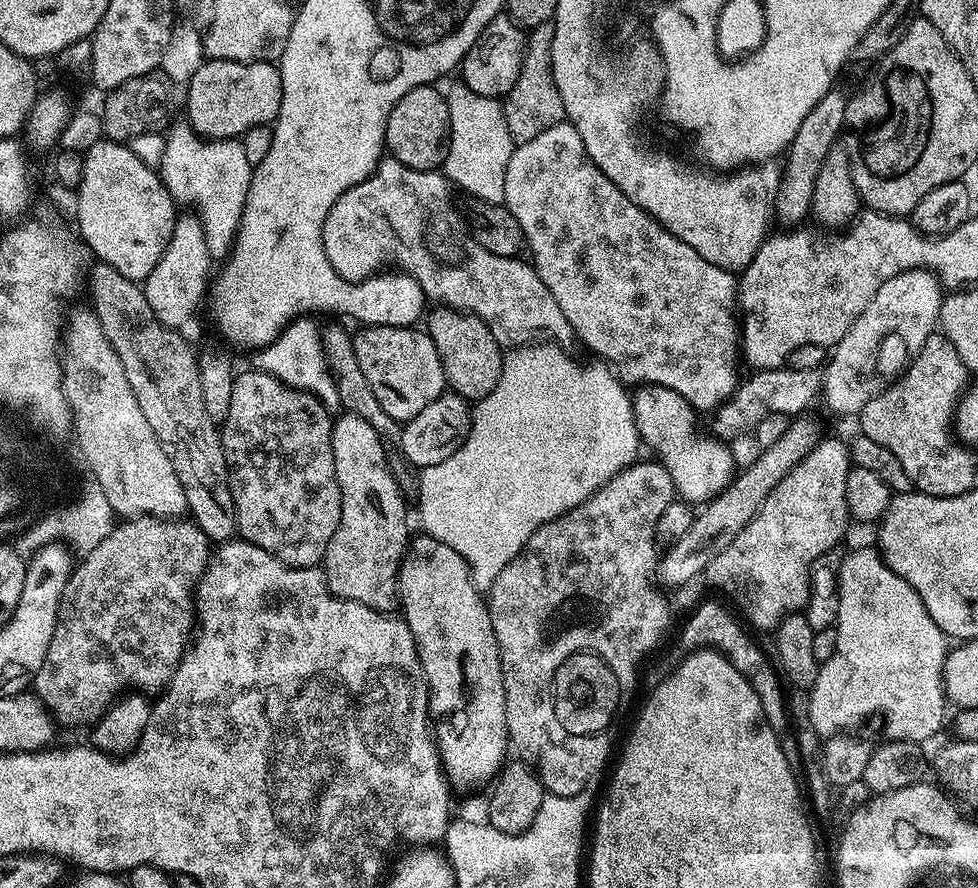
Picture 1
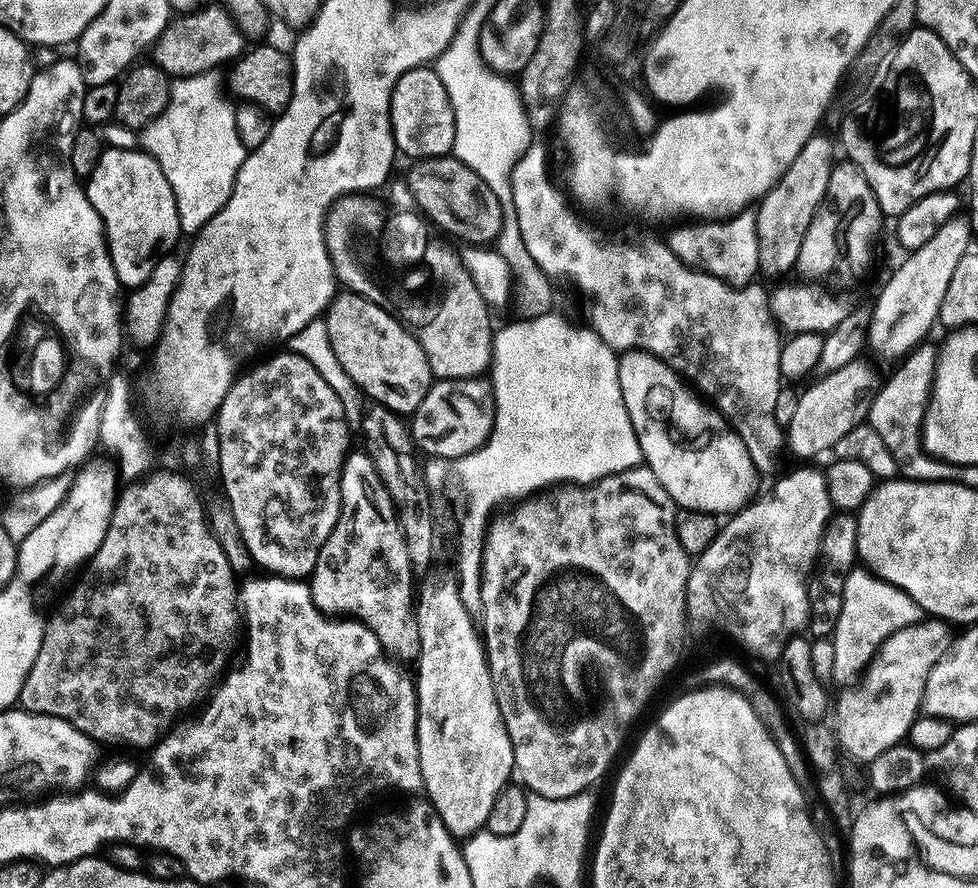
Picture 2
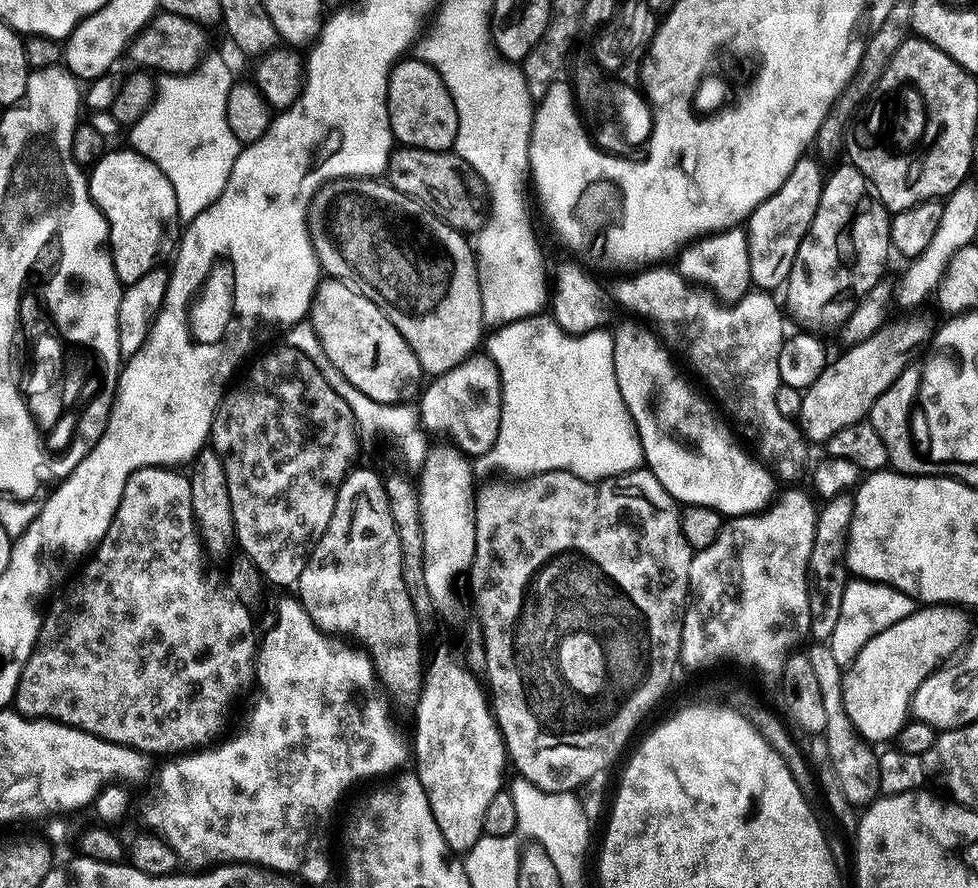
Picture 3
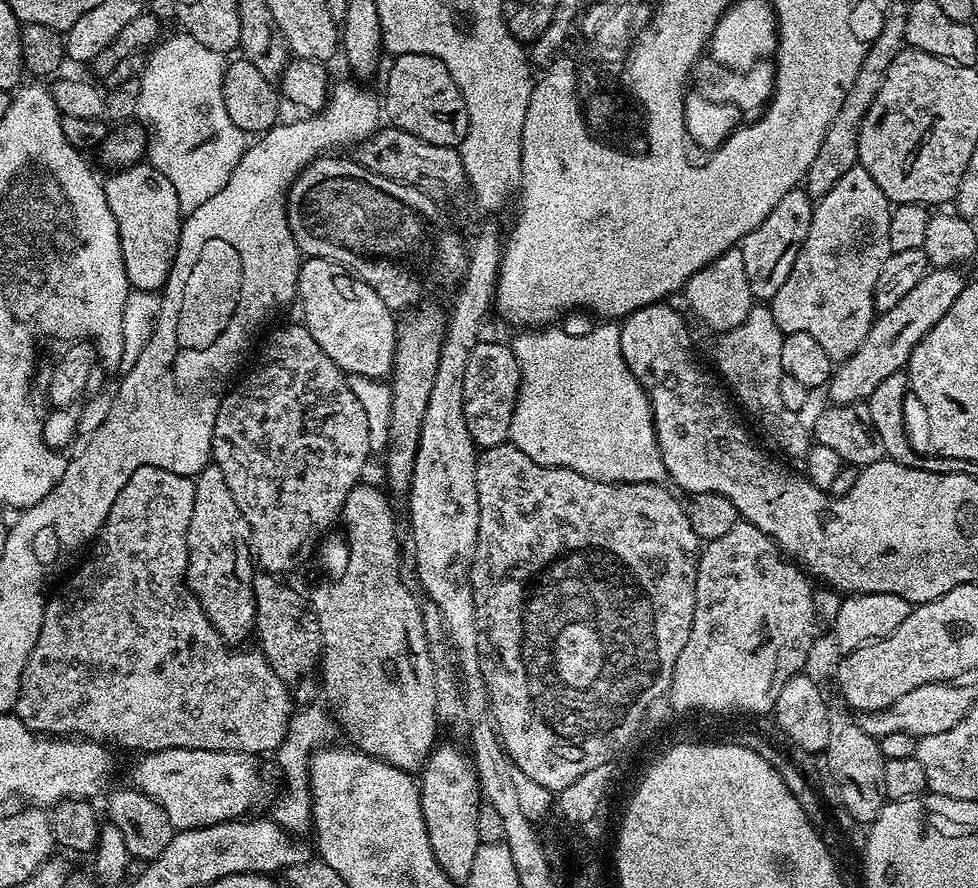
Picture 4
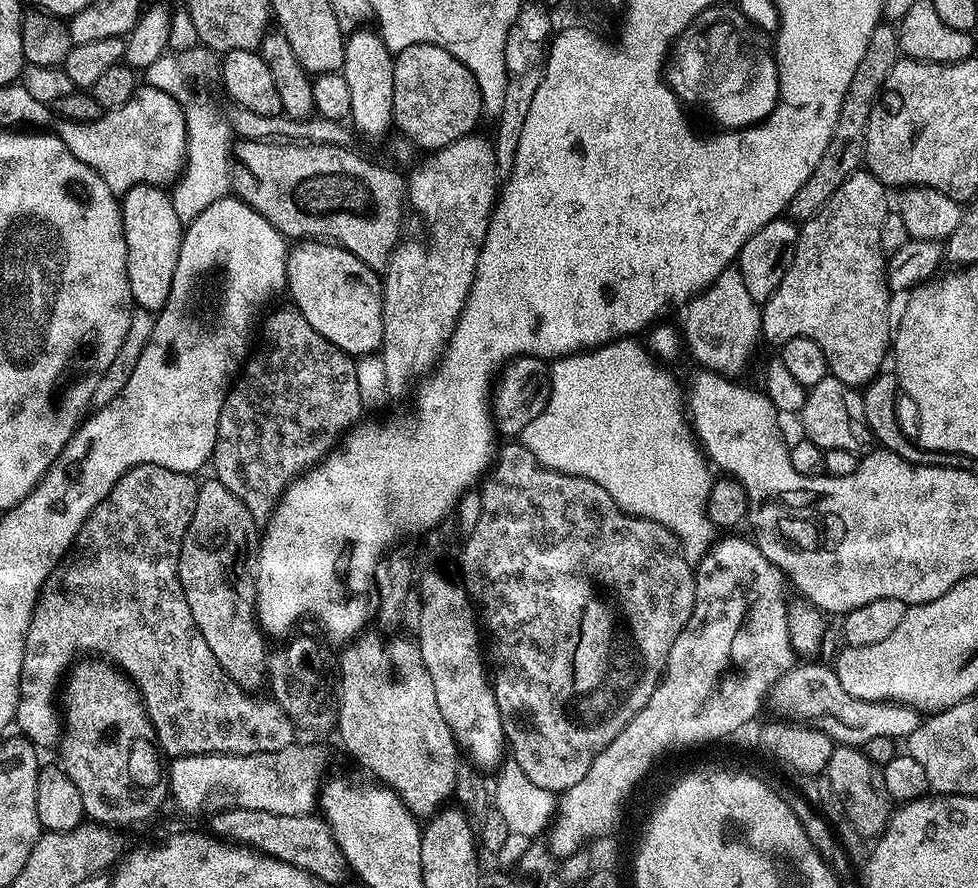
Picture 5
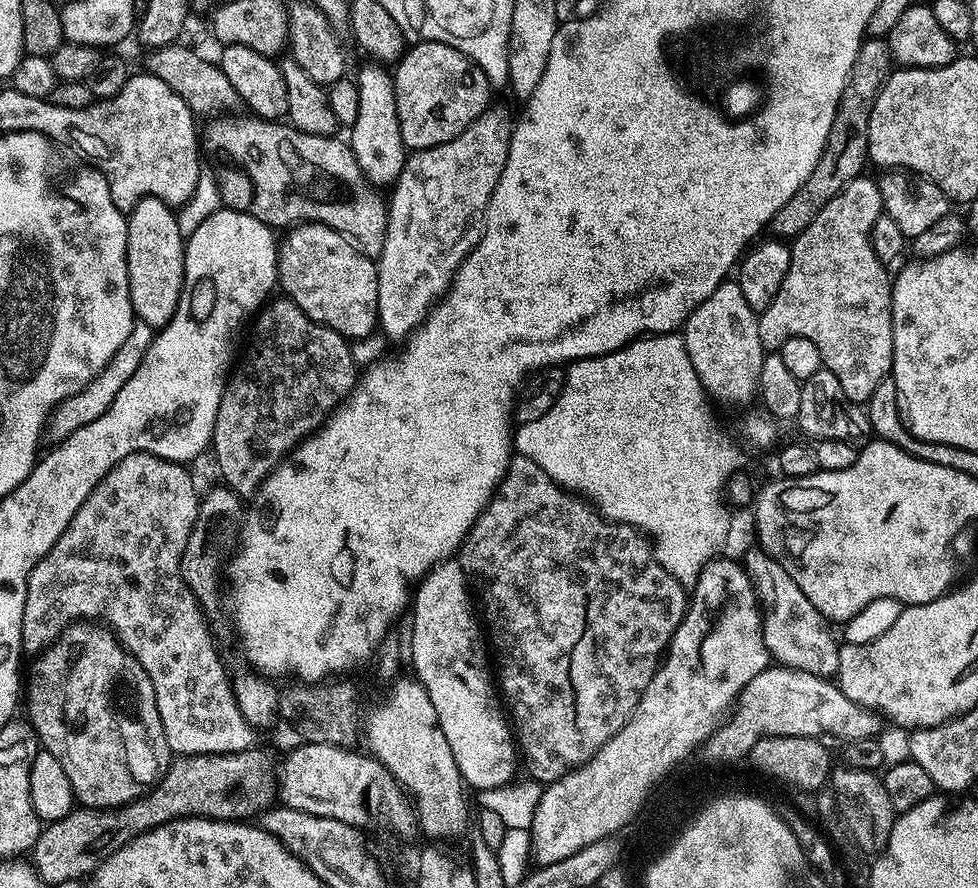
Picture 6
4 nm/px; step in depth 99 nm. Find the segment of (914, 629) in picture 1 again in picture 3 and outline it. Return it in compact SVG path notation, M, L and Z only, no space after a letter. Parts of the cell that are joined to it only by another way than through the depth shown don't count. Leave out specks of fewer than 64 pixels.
M849 579L846 595L842 598L842 611L834 629L831 640L827 641L830 650L834 650L834 659L841 666L851 664L852 659L882 630L894 626L894 622L902 622L914 611L914 601L902 590L892 588L888 584L877 584L874 580Z

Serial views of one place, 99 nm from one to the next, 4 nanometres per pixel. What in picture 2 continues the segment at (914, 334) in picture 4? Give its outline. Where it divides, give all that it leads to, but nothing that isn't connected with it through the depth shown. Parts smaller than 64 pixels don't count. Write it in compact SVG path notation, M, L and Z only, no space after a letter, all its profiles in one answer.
M863 359L851 360L842 370L834 370L834 374L826 374L816 378L805 392L798 395L798 407L794 409L794 418L786 426L786 448L796 456L820 456L823 452L831 453L835 449L838 438L842 438L854 426L865 423L868 418L868 407L872 405L873 389L877 387L878 379L871 368L863 364Z

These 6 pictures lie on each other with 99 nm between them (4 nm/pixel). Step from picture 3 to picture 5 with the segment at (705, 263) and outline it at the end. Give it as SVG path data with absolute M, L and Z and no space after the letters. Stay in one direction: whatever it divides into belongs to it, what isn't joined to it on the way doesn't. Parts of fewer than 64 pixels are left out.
M729 266L714 278L714 282L703 292L692 297L687 301L684 312L684 324L682 323L682 336L692 350L693 356L707 369L717 371L721 374L736 374L744 368L744 363L748 360L748 355L752 352L752 347L759 341L762 336L760 326L761 305L754 299L750 298L750 290L746 290L746 282L742 282L742 274L739 267Z

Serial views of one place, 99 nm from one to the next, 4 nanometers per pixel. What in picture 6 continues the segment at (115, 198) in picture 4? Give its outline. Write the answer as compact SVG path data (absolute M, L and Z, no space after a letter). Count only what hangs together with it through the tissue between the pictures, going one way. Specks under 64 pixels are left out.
M143 196L134 205L128 217L128 281L130 298L136 320L146 322L159 330L170 322L174 310L180 301L180 291L184 289L184 246L185 236L178 230L176 212L156 196Z

